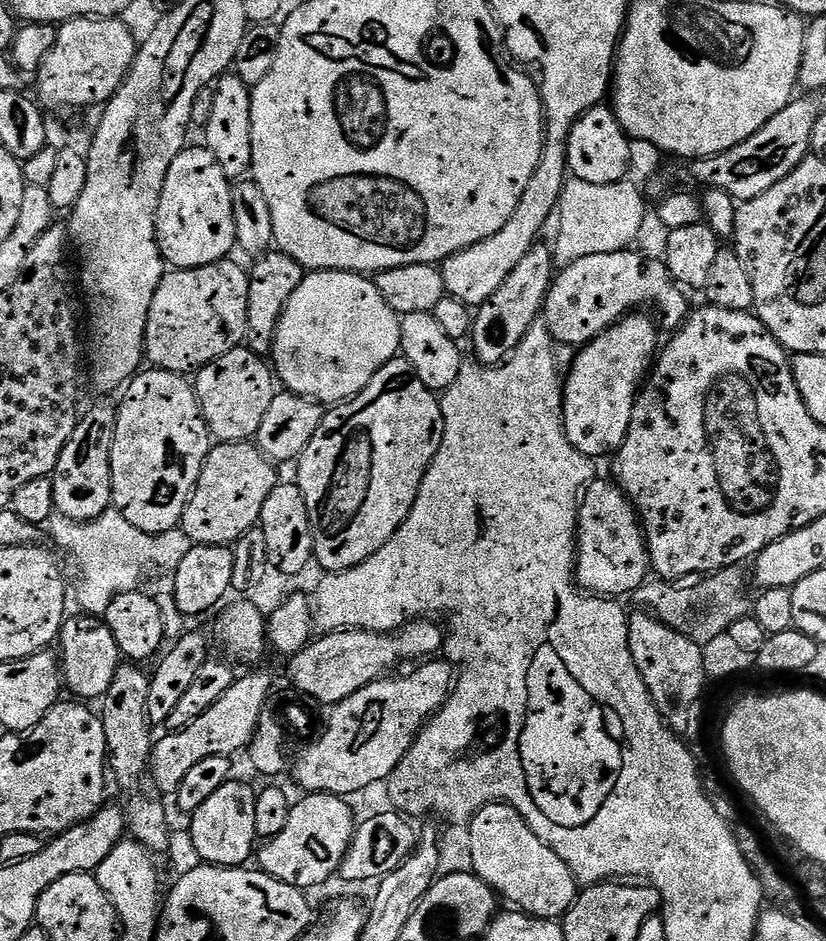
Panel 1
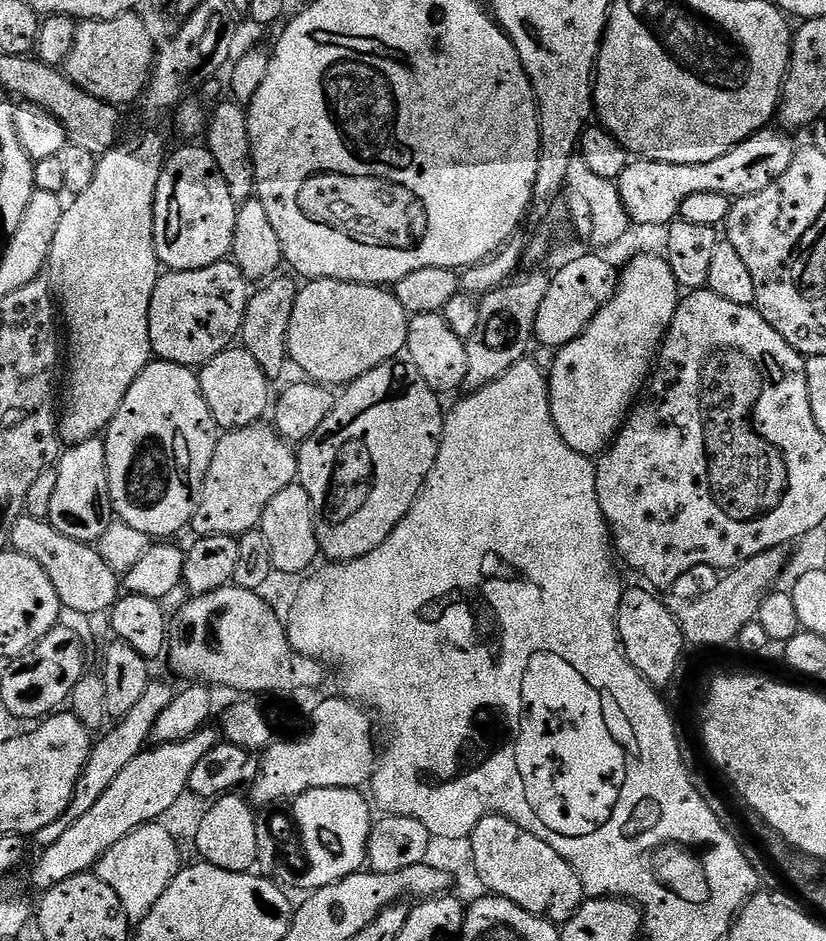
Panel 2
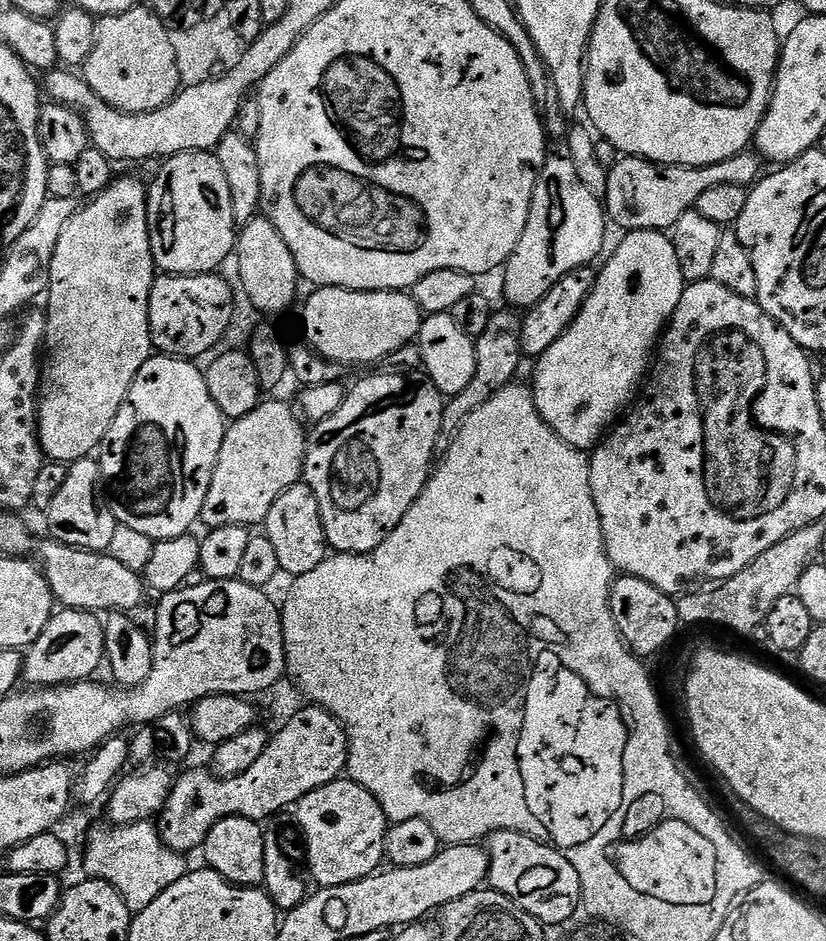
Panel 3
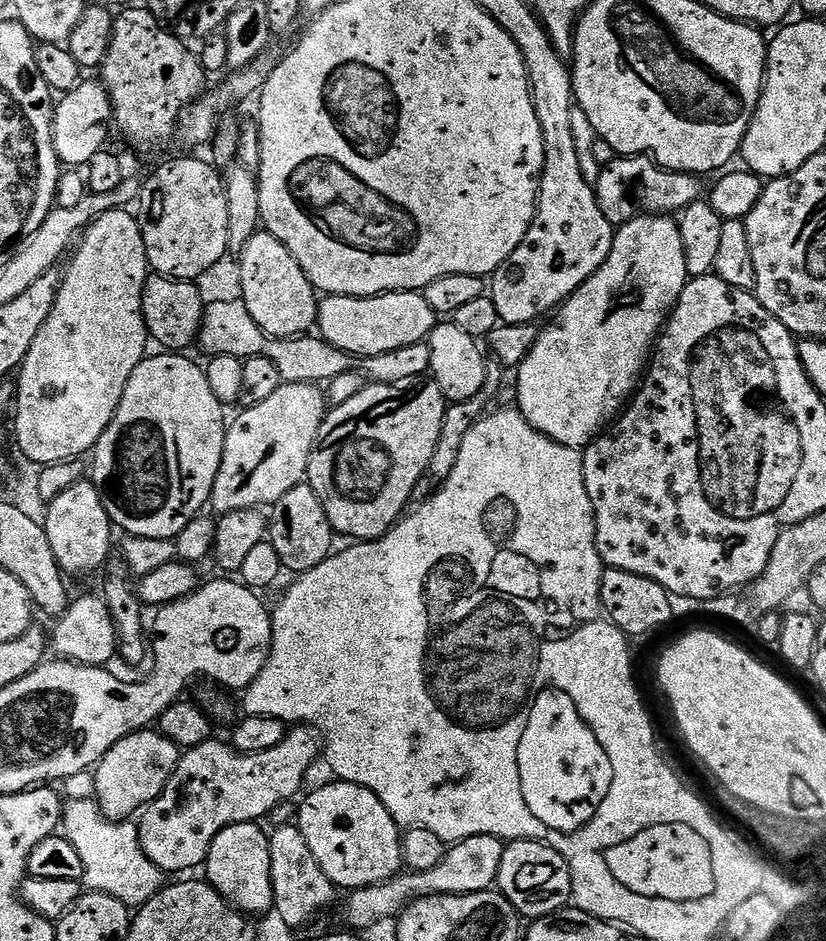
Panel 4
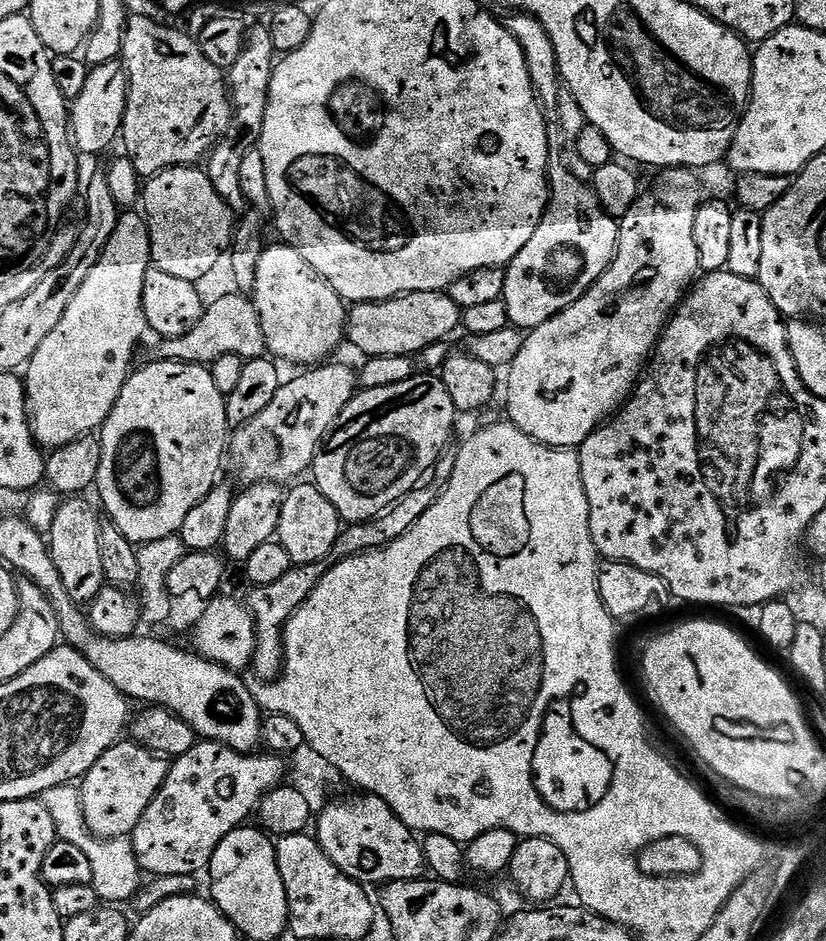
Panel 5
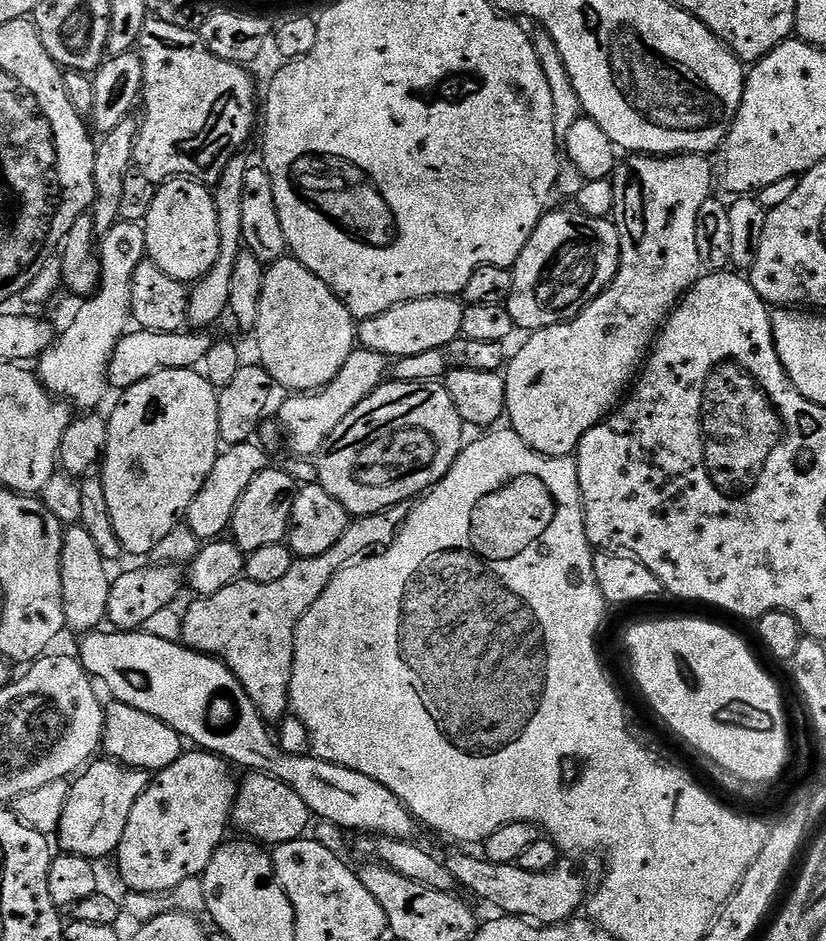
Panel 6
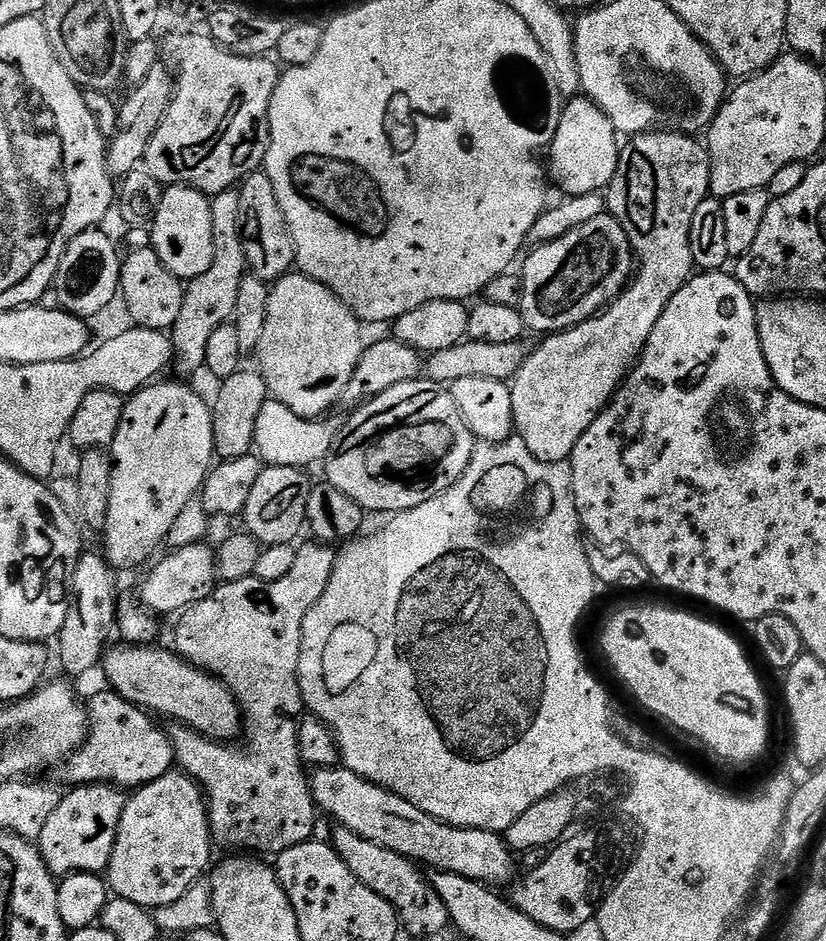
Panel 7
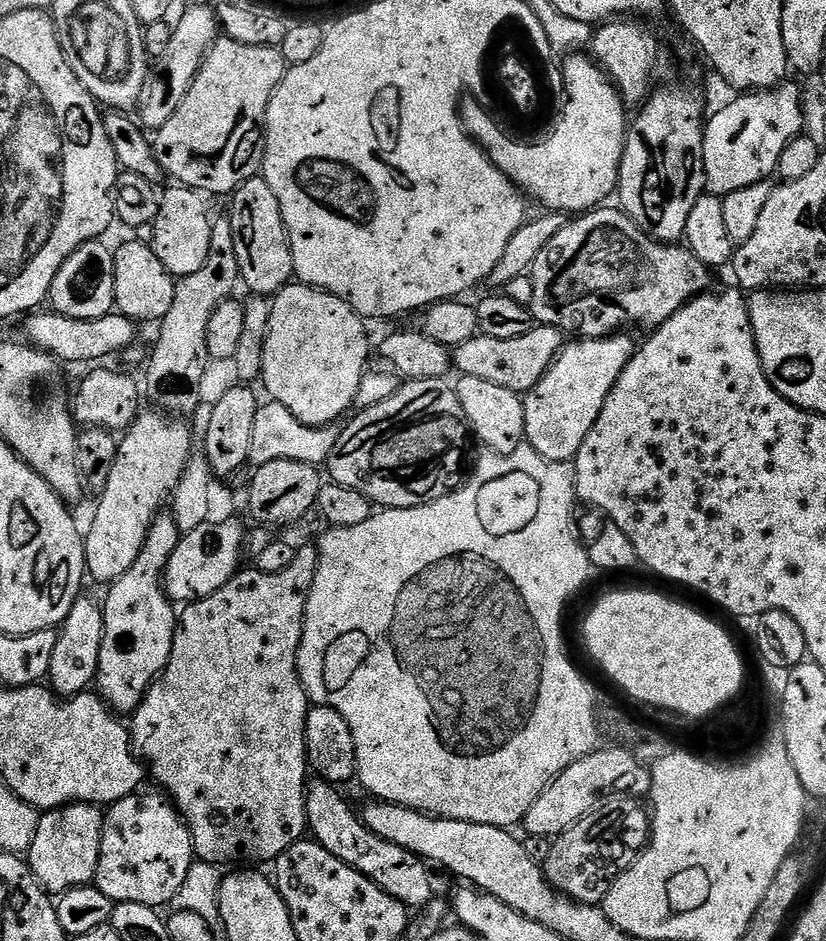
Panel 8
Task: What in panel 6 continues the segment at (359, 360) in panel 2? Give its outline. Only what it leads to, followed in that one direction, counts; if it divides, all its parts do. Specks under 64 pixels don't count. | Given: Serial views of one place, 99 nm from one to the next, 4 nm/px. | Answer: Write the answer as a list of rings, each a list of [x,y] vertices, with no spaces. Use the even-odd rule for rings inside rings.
[[[431,296],[402,302],[374,318],[359,321],[358,340],[363,347],[389,358],[426,354],[426,350],[435,348],[443,350],[450,342],[461,339],[464,310],[465,305],[451,296]]]

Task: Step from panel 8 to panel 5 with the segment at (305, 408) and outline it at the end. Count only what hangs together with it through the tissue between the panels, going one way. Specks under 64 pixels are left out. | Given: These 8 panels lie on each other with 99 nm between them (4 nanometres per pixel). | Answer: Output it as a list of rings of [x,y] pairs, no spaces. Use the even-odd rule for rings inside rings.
[[[269,243],[258,258],[256,281],[252,287],[260,316],[265,346],[277,361],[289,360],[300,366],[316,366],[327,361],[346,336],[346,304],[289,244]]]

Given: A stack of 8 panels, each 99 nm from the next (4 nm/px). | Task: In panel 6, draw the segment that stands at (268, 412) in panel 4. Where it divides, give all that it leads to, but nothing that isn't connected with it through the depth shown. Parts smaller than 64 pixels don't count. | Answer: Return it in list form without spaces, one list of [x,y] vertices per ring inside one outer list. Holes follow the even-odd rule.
[[[360,346],[355,352],[346,358],[342,370],[324,388],[317,388],[314,392],[298,392],[295,394],[285,395],[284,405],[280,408],[279,427],[283,435],[288,435],[288,444],[300,456],[311,457],[319,453],[320,447],[334,434],[338,422],[354,410],[375,388],[385,383],[386,377],[390,372],[389,357],[378,354],[374,350]]]

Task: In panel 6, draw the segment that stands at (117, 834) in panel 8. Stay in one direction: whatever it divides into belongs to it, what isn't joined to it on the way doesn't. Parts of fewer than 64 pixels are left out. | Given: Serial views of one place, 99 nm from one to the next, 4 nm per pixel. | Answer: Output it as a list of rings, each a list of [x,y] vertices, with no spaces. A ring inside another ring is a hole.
[[[188,750],[173,764],[155,773],[148,781],[148,789],[134,802],[122,842],[118,849],[120,876],[125,889],[134,892],[164,892],[177,888],[186,878],[203,877],[210,858],[225,843],[224,827],[229,827],[232,806],[236,803],[238,780],[232,777],[228,761],[212,752]]]

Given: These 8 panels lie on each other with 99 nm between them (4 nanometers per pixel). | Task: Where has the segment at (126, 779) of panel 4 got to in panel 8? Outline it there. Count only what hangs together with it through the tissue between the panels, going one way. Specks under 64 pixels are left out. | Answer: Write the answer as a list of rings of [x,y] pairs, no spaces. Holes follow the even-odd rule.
[[[67,804],[64,808],[54,808],[41,815],[26,859],[32,867],[32,875],[44,887],[45,892],[63,894],[95,881],[102,850],[103,825],[104,812],[94,804]]]

